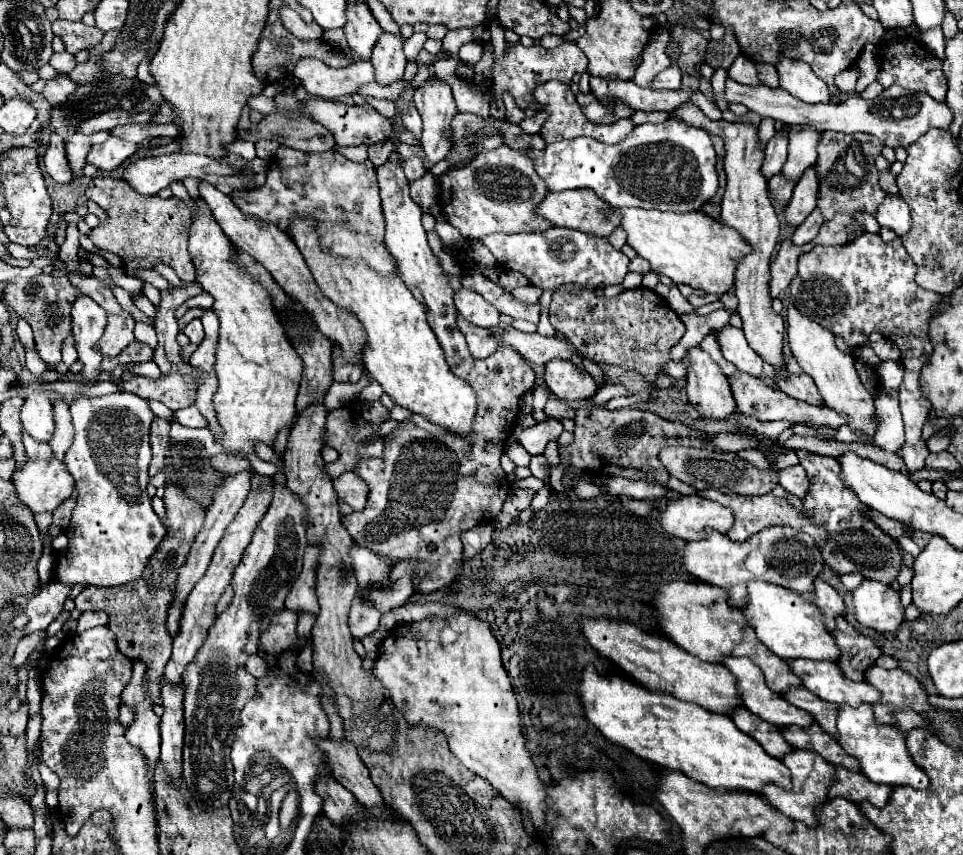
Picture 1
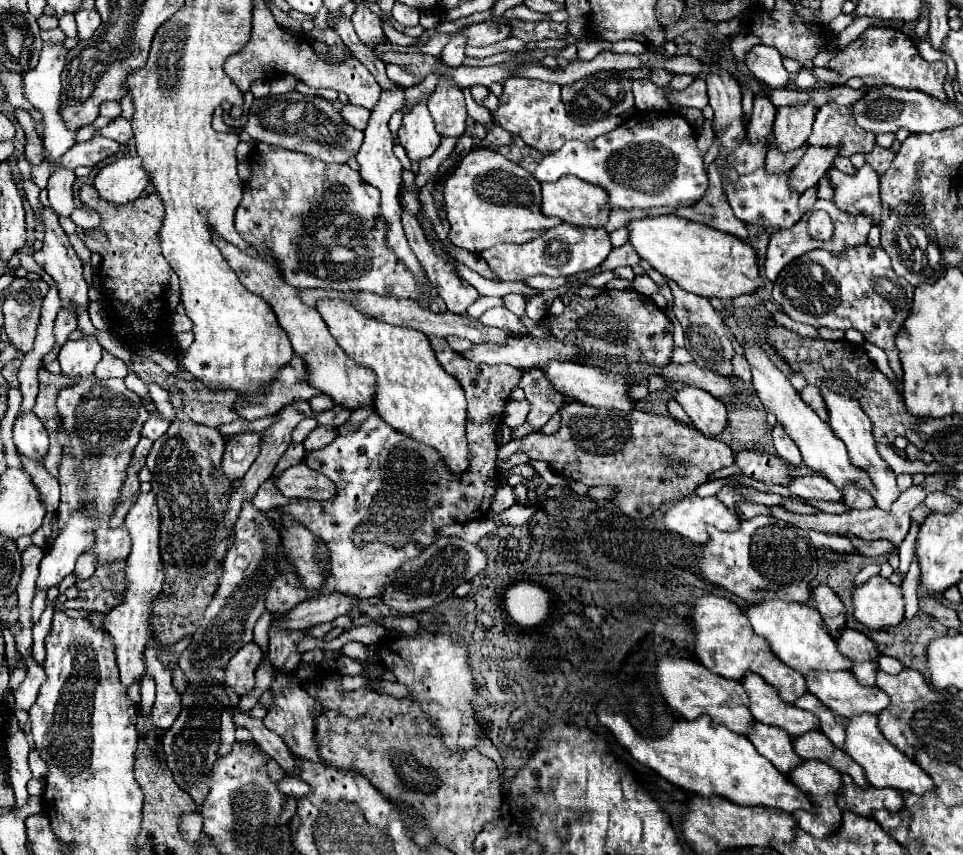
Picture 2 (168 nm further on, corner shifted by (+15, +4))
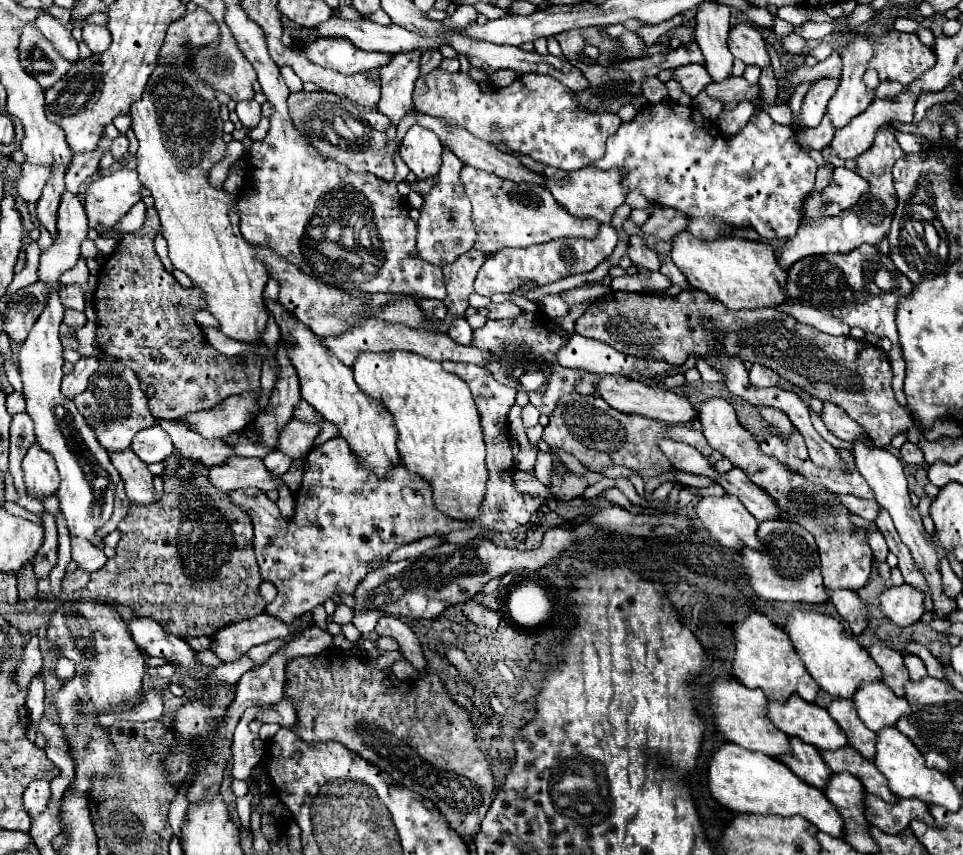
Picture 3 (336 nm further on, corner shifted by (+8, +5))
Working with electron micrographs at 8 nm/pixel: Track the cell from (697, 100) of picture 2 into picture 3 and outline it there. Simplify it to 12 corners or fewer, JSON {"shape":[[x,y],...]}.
{"shape":[[744,78],[710,82],[704,92],[722,104],[756,100],[760,88]]}

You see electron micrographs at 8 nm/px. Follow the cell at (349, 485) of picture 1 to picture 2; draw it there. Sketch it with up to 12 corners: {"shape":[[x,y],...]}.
{"shape":[[305,463],[275,477],[285,497],[331,499],[333,481]]}

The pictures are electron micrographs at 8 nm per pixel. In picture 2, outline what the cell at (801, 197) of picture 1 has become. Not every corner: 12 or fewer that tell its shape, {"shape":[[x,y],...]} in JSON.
{"shape":[[809,145],[793,167],[791,187],[815,187],[837,157],[837,149]]}

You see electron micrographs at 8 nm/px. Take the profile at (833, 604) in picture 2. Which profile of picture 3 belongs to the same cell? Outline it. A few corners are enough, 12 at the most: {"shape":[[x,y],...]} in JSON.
{"shape":[[854,590],[828,596],[854,636],[868,626],[868,610]]}

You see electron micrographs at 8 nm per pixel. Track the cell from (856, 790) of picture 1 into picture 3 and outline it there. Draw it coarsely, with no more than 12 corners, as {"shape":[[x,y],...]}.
{"shape":[[864,794],[864,816],[886,834],[898,834],[910,820],[934,824],[918,798],[888,804]]}

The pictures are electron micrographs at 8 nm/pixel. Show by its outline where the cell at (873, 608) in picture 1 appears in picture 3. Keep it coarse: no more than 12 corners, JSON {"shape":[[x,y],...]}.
{"shape":[[910,584],[886,588],[880,612],[898,626],[924,614],[924,594]]}

